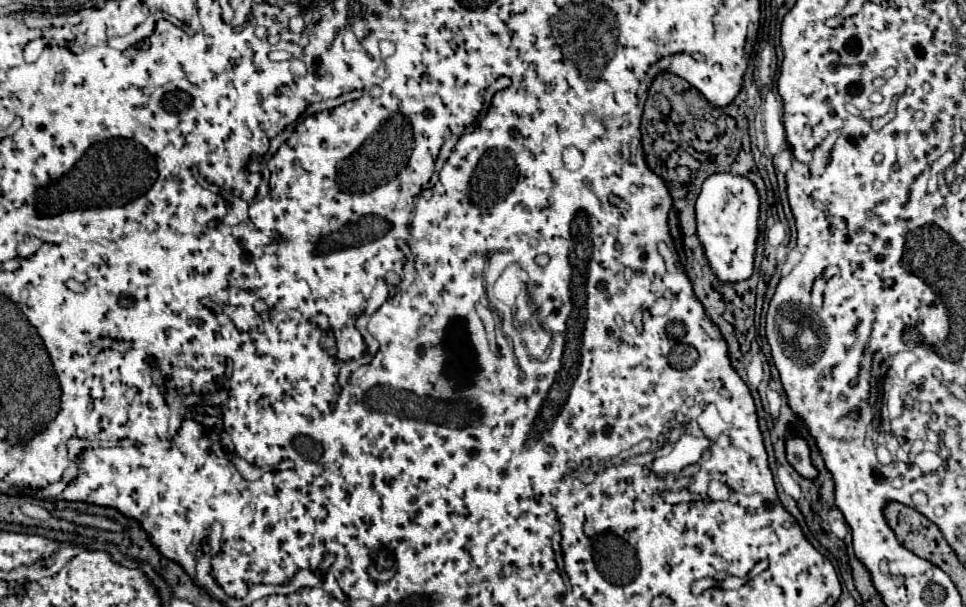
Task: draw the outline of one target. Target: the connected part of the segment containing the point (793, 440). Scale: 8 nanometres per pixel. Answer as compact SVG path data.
M789 434L787 436L787 458L791 462L791 466L805 478L815 478L817 476L817 470L815 466L811 464L811 458L809 458L809 448L807 448L807 442L799 436L793 436Z

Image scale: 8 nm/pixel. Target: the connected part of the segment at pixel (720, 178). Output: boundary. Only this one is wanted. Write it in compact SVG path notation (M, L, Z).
M711 174L695 202L699 240L709 268L721 282L743 282L753 274L753 248L759 236L759 194L751 180L733 174Z

